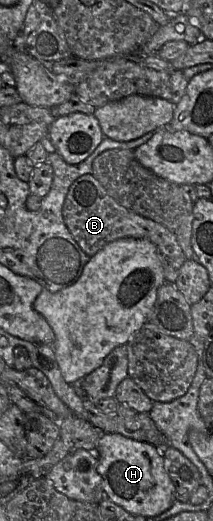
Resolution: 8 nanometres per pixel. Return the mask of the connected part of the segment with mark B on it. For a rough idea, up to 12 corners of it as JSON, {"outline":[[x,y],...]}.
{"outline":[[92,174],[62,214],[90,257],[118,239],[157,247],[164,278],[187,260],[168,228],[121,206]]}

